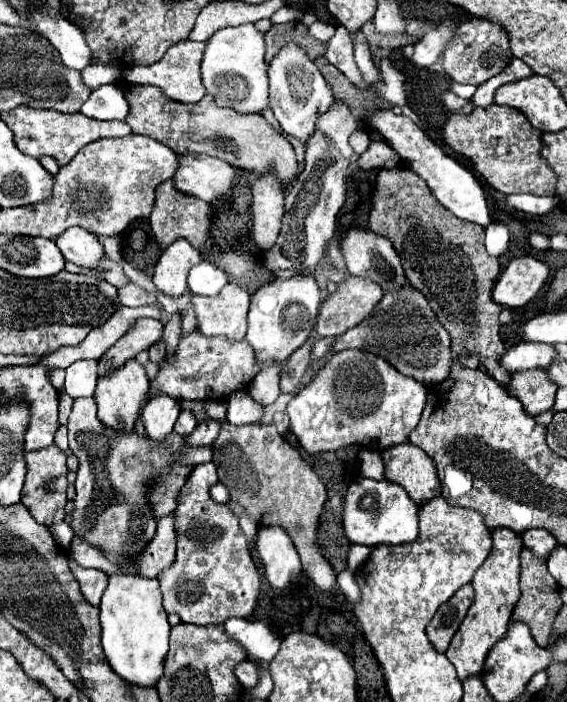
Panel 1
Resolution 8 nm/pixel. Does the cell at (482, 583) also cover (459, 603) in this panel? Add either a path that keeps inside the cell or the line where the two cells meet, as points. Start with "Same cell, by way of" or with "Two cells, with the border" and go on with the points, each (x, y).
Two cells, with the border (445, 654), (451, 644), (451, 639), (453, 639), (457, 629), (461, 626), (473, 602), (474, 589), (470, 584)

